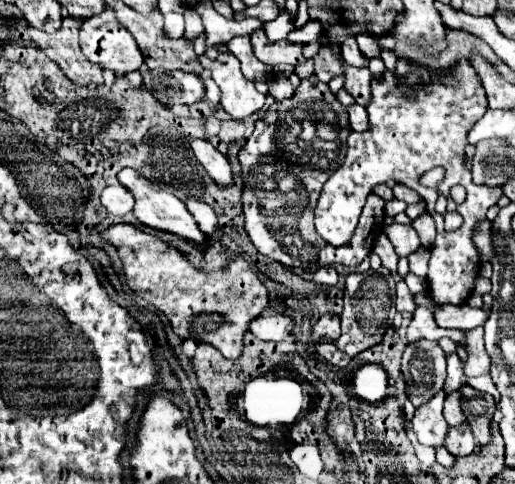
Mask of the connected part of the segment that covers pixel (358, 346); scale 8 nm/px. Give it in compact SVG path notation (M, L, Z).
M388 268L370 270L370 272L350 272L344 288L344 310L342 310L342 336L334 346L348 356L356 356L362 350L378 344L384 336L384 330L392 324L396 314L396 282Z

